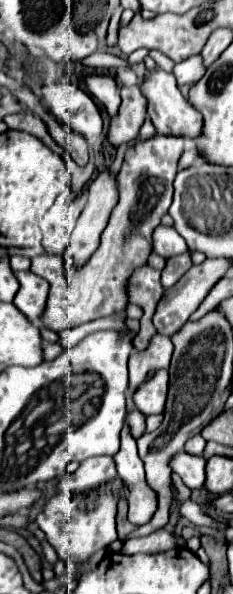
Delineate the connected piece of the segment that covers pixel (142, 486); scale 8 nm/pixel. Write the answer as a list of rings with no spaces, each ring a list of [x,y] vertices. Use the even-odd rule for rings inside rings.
[[[128,426],[120,434],[120,450],[114,456],[116,470],[128,492],[128,520],[136,526],[150,522],[158,508],[156,492],[146,484],[144,464],[136,452],[136,440],[130,436]]]

